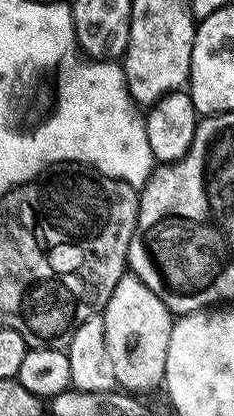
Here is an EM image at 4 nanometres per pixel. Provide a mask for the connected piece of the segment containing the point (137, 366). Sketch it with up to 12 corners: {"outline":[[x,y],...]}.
{"outline":[[136,275],[114,285],[106,353],[128,393],[159,388],[174,316]]}

